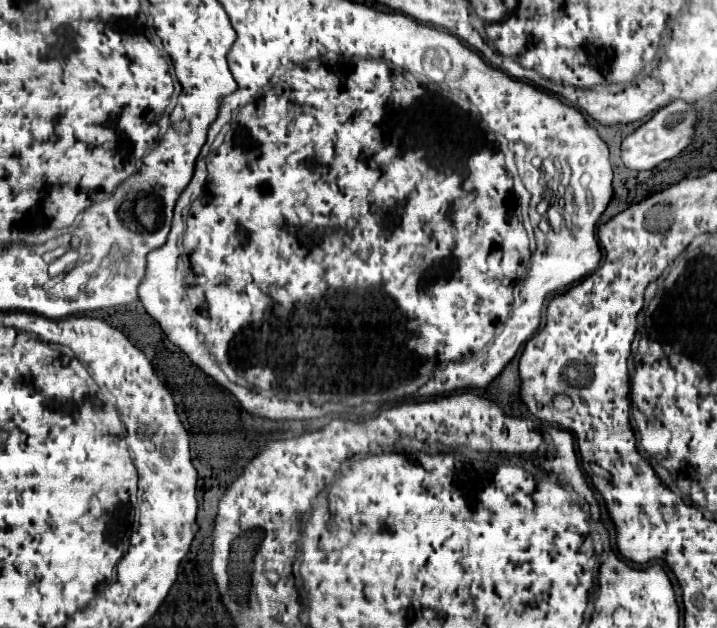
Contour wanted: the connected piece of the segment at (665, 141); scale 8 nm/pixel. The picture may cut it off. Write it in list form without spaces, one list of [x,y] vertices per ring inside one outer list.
[[[674,100],[672,104],[660,108],[648,122],[644,122],[636,132],[626,136],[620,144],[620,160],[628,170],[652,170],[664,160],[678,156],[692,140],[696,122],[696,110],[692,104]]]

